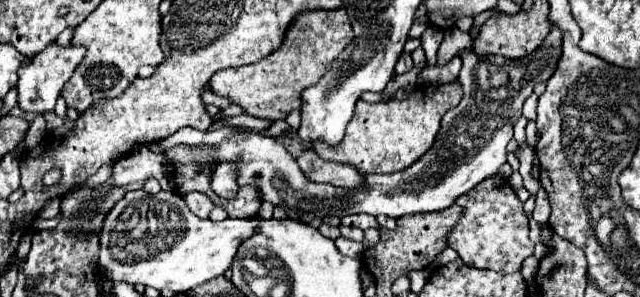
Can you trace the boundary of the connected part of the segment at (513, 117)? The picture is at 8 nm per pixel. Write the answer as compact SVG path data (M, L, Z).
M552 26L550 34L532 54L510 60L504 56L478 56L472 48L462 50L460 84L464 90L462 102L448 110L442 118L440 132L434 146L410 168L394 174L366 174L366 186L360 190L334 188L316 184L296 164L296 158L274 138L256 132L238 134L222 144L216 144L216 160L242 160L238 182L254 184L262 192L262 200L274 206L284 206L286 214L296 220L308 222L310 216L348 216L348 214L386 214L400 218L414 212L434 212L452 206L462 194L476 188L484 178L490 178L506 162L506 144L512 140L512 126L522 114L524 100L532 94L536 82L546 82L560 58L562 34Z

